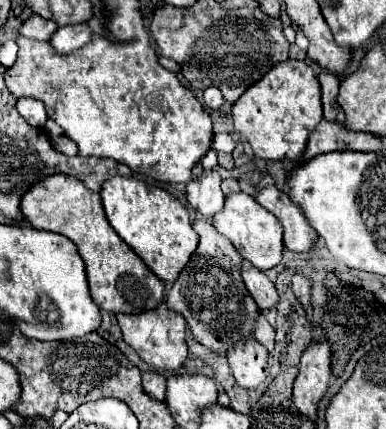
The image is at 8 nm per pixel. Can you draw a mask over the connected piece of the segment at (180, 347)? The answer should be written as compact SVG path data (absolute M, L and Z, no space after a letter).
M162 301L156 309L150 309L150 311L140 311L140 313L132 313L132 315L118 313L116 319L118 319L118 325L122 329L124 341L154 371L158 371L158 373L166 373L166 371L174 373L174 371L178 371L184 365L184 361L188 357L188 347L186 347L186 339L184 339L186 321L176 311L170 311L166 307L166 301Z

